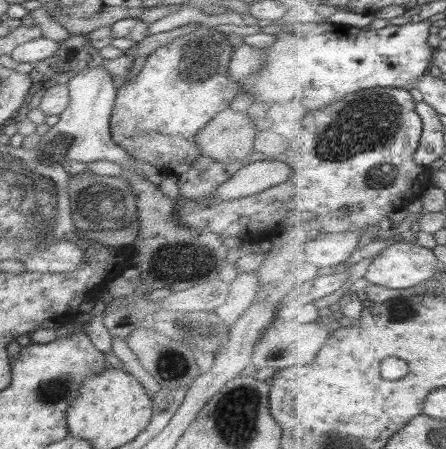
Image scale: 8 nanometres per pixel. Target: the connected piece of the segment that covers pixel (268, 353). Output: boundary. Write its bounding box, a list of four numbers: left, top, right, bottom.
[251,320,334,371]

